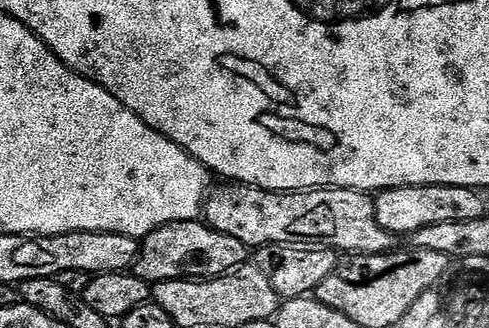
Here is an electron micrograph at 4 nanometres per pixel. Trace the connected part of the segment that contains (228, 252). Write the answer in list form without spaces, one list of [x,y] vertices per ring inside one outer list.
[[[202,219],[177,221],[141,238],[136,275],[151,286],[161,281],[210,281],[243,268],[247,261],[248,246],[240,243],[240,239],[216,231]]]

